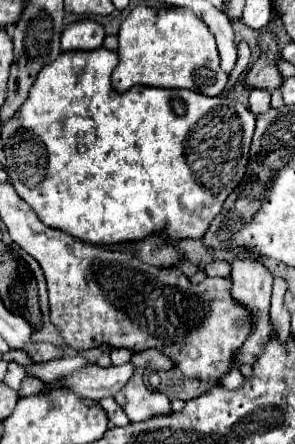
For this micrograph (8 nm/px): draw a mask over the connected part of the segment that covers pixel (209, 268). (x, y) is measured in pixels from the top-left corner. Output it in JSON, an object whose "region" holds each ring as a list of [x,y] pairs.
{"region":[[[208,262],[208,264],[200,264],[198,266],[202,272],[206,272],[206,276],[228,276],[230,274],[230,264],[228,262]]]}

